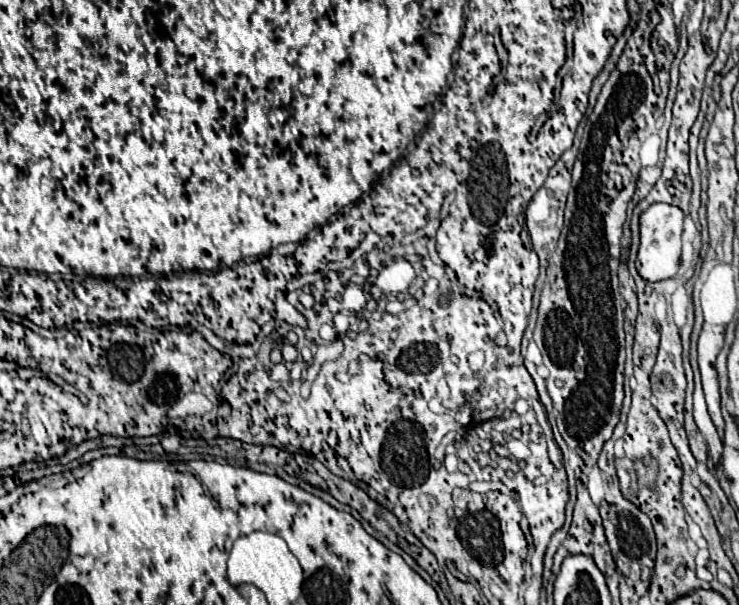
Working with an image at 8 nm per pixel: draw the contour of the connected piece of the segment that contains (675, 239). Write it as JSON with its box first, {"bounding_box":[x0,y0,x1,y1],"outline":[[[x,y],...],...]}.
{"bounding_box":[636,203,684,281],"outline":[[[652,203],[640,215],[640,249],[636,257],[636,269],[644,281],[662,281],[676,275],[682,251],[682,221],[684,213],[680,207],[670,203]]]}

